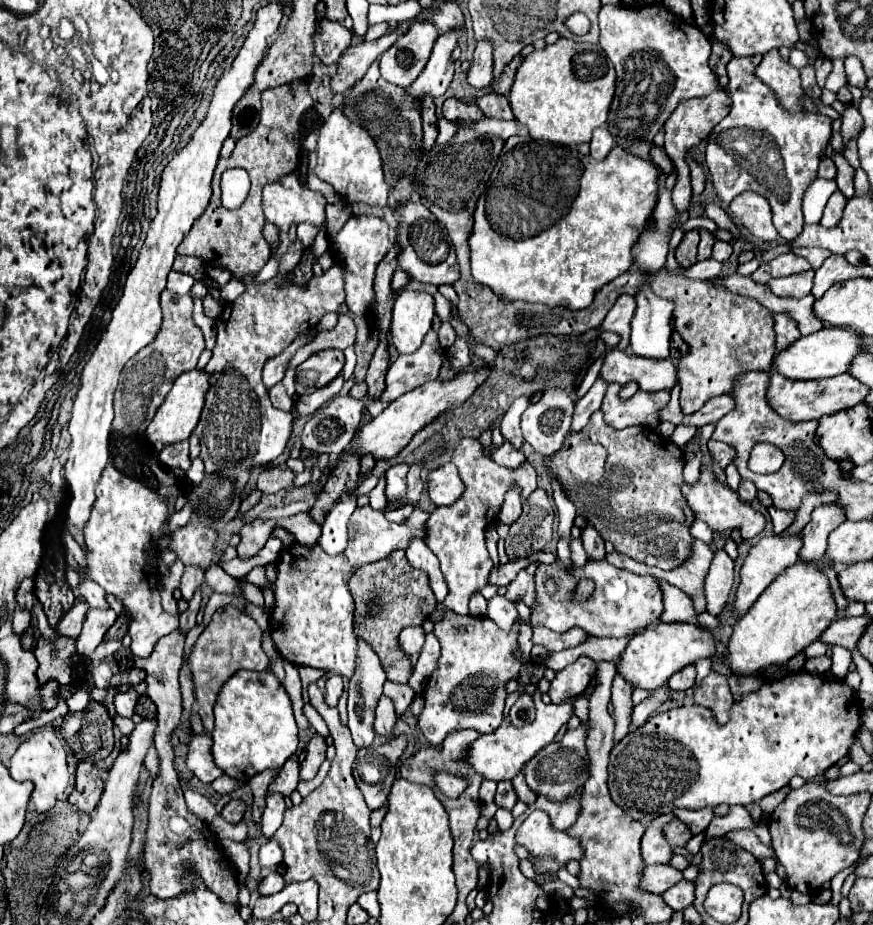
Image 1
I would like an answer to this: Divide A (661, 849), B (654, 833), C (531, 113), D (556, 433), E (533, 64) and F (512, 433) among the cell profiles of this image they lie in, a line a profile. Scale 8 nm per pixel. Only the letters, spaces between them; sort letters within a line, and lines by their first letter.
A B
C E
D
F

